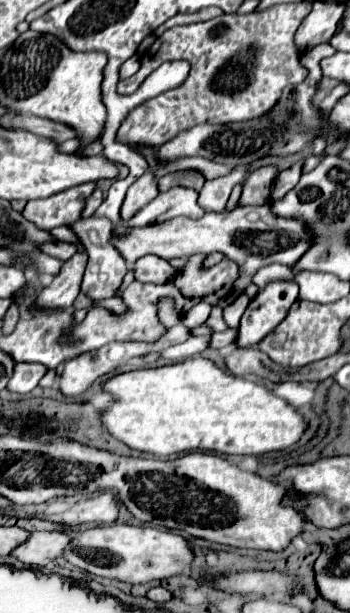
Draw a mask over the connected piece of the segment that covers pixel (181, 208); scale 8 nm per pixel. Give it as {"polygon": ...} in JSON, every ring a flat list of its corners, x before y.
{"polygon":[[171,188,163,194,159,194,153,202,143,206,133,218,129,220,119,220,113,228,135,228,135,226,149,226,157,222,165,222,175,216,187,216,187,218,201,218,205,210,197,204,197,192,191,188]]}

